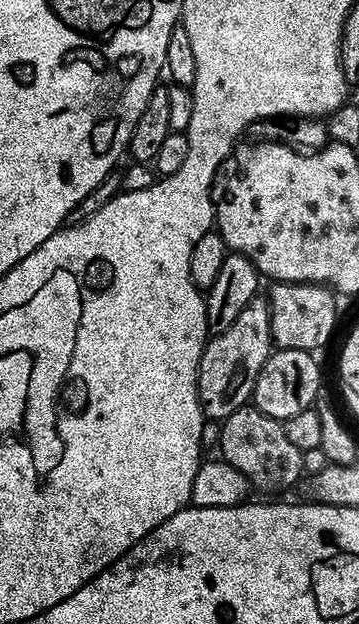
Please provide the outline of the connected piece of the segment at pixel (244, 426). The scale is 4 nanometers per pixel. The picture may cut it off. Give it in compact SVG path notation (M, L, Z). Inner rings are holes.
M242 407L237 413L225 418L223 425L226 426L222 429L223 455L221 456L241 473L246 467L244 459L250 459L250 473L246 476L246 480L253 488L255 485L258 489L290 489L301 479L304 455L296 447L296 443L288 439L283 422L265 417L253 407L247 407L247 409ZM268 459L270 459L270 465L268 465Z

